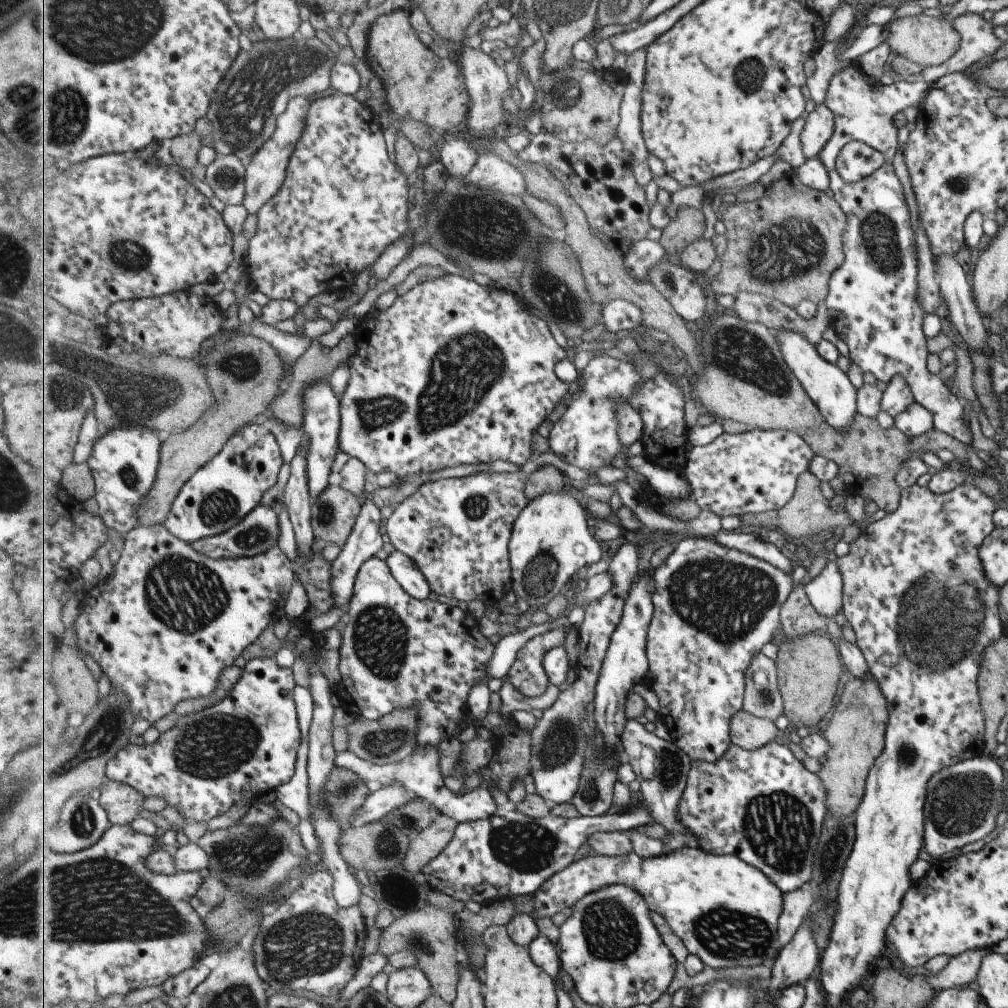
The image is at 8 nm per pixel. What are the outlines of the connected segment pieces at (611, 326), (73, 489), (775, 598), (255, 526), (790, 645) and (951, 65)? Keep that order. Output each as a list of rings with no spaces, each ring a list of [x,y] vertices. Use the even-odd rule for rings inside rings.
[[[617,298],[605,302],[603,306],[603,323],[609,332],[627,332],[643,326],[642,311],[633,303]]]
[[[87,460],[64,468],[58,477],[63,487],[73,496],[73,501],[82,502],[96,496],[96,482]]]
[[[710,537],[689,538],[679,542],[673,549],[673,552],[666,560],[654,569],[653,575],[653,604],[655,605],[655,613],[649,627],[649,638],[647,643],[647,652],[649,658],[649,672],[647,685],[656,693],[659,698],[660,710],[659,719],[666,725],[671,734],[672,740],[684,750],[692,760],[703,760],[704,762],[717,762],[721,756],[731,747],[731,724],[733,716],[744,708],[744,696],[747,684],[745,684],[745,672],[751,666],[755,654],[759,654],[769,642],[773,642],[781,629],[781,606],[783,602],[792,595],[794,591],[793,580],[789,572],[783,572],[780,568],[769,561],[761,560],[749,553],[741,552],[737,549],[721,546],[720,542]]]
[[[259,504],[259,506],[255,506],[255,510],[251,514],[247,514],[241,520],[241,524],[237,524],[237,526],[234,526],[227,532],[197,540],[191,546],[197,552],[214,559],[254,557],[267,552],[267,550],[271,550],[271,548],[275,548],[279,544],[279,532],[281,532],[281,528],[279,528],[279,516],[277,516],[277,512],[273,508]]]
[[[813,632],[777,646],[775,664],[779,670],[783,715],[792,728],[808,727],[815,730],[815,724],[825,716],[825,712],[833,704],[833,696],[837,692],[837,682],[841,676],[841,664],[837,658],[835,644],[827,636]]]
[[[959,14],[950,23],[959,35],[959,46],[955,54],[945,62],[922,67],[919,79],[928,85],[946,74],[961,72],[978,61],[991,57],[991,54],[1003,44],[992,32],[994,25],[981,14]]]

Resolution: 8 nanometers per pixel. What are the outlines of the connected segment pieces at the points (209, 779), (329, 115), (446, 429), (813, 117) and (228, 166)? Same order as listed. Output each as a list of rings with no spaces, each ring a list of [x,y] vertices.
[[[255,657],[251,659],[243,668],[243,676],[241,676],[239,682],[235,684],[234,690],[231,696],[217,702],[215,706],[211,708],[205,708],[201,712],[195,712],[195,714],[189,714],[189,716],[180,717],[175,726],[164,733],[160,734],[159,739],[153,744],[136,745],[131,743],[121,749],[115,758],[112,758],[106,768],[106,776],[115,780],[115,782],[122,782],[129,784],[138,790],[145,798],[153,797],[161,798],[165,802],[166,806],[175,808],[181,816],[183,816],[185,822],[198,822],[199,824],[206,824],[209,820],[213,820],[216,816],[225,814],[233,804],[236,804],[238,800],[246,799],[249,801],[257,800],[259,796],[263,794],[269,794],[279,788],[281,784],[285,784],[295,776],[295,762],[297,762],[297,749],[301,744],[301,730],[299,730],[299,718],[297,712],[297,705],[295,704],[295,676],[293,676],[293,670],[290,668],[281,668],[275,657]]]
[[[331,92],[325,97],[312,99],[311,108],[307,112],[307,118],[305,118],[305,132],[303,132],[302,139],[297,142],[293,156],[291,156],[283,188],[277,192],[277,196],[273,200],[269,200],[256,214],[258,216],[258,229],[253,236],[250,236],[249,250],[245,260],[246,274],[251,279],[251,288],[264,294],[270,300],[293,300],[301,308],[311,298],[319,296],[319,294],[338,292],[342,289],[350,290],[355,284],[355,278],[367,266],[371,268],[393,242],[397,242],[403,235],[407,234],[407,228],[409,228],[407,202],[412,202],[413,189],[411,186],[407,186],[407,178],[397,170],[395,162],[389,160],[385,136],[383,136],[383,132],[377,134],[379,126],[373,128],[375,122],[369,120],[370,114],[371,110],[367,104],[361,104],[353,96],[343,93]]]
[[[448,274],[443,276],[443,278],[430,279],[427,282],[419,283],[415,285],[409,292],[406,292],[403,295],[400,295],[394,300],[394,303],[385,311],[373,312],[370,315],[366,316],[361,323],[361,334],[356,340],[356,344],[359,344],[359,352],[356,351],[356,354],[350,359],[349,370],[350,370],[350,379],[348,380],[347,388],[344,390],[344,393],[340,397],[341,402],[341,451],[344,451],[350,457],[357,457],[359,460],[363,461],[363,464],[367,468],[379,474],[383,471],[394,472],[395,475],[405,478],[405,476],[415,476],[415,474],[423,474],[423,472],[435,472],[437,470],[443,470],[443,468],[449,468],[453,466],[461,466],[461,464],[489,464],[490,462],[495,462],[495,460],[507,460],[517,466],[523,466],[525,462],[529,459],[534,459],[533,446],[531,446],[531,439],[536,434],[537,428],[549,418],[549,414],[555,410],[555,406],[563,403],[569,395],[569,383],[563,382],[557,378],[555,374],[555,366],[557,362],[565,358],[571,358],[572,350],[565,350],[557,344],[557,340],[553,339],[553,334],[547,326],[547,321],[543,318],[537,318],[535,314],[529,313],[529,308],[522,298],[512,295],[510,292],[506,292],[503,289],[488,286],[481,286],[477,284],[475,280],[469,278],[468,276],[462,275],[453,275]]]
[[[823,104],[812,105],[801,129],[801,152],[806,159],[817,157],[833,132],[831,111]]]
[[[237,154],[218,155],[213,164],[207,166],[205,181],[225,205],[243,205],[246,197],[246,171],[244,161]]]

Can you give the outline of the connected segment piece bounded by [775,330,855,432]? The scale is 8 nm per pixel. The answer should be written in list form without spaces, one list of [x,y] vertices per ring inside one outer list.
[[[777,330],[775,338],[781,345],[785,362],[801,381],[804,391],[808,392],[809,398],[820,410],[825,422],[837,432],[847,432],[855,415],[855,387],[847,380],[847,376],[834,363],[821,357],[816,347],[809,340],[805,340],[805,336],[801,336],[799,332]]]

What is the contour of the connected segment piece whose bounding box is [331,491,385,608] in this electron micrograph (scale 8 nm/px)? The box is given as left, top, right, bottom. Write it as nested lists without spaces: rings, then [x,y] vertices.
[[[363,492],[362,511],[356,520],[356,526],[352,535],[349,536],[348,542],[342,546],[338,557],[332,562],[331,566],[331,588],[333,588],[333,600],[335,608],[345,608],[351,602],[354,595],[357,575],[361,567],[367,560],[375,556],[383,548],[383,534],[381,534],[381,510],[375,503],[374,492]]]

